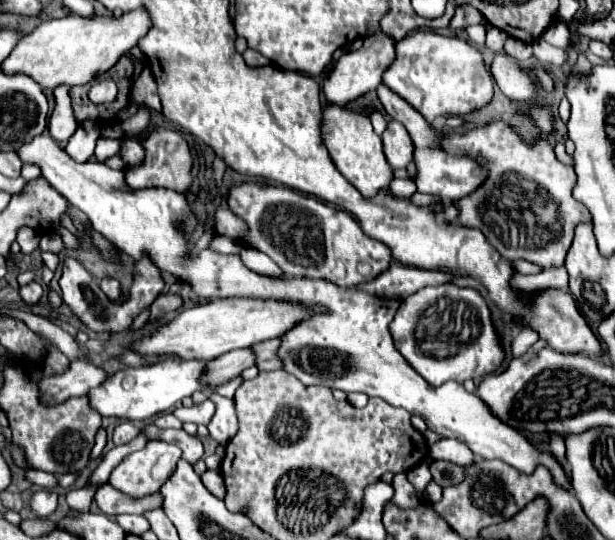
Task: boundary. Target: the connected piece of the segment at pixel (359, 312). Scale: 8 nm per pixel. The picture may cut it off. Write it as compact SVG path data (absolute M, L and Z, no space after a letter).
M48 133L38 135L16 153L24 163L38 165L42 177L72 205L84 211L92 227L120 251L134 259L148 257L160 271L184 281L202 299L294 299L294 303L322 303L322 307L330 307L326 315L310 315L306 323L298 323L298 327L292 327L280 337L278 357L282 359L282 369L302 383L380 397L392 407L402 407L412 415L420 415L428 429L466 443L472 453L482 459L500 459L526 475L544 465L552 473L556 485L570 489L570 479L560 461L550 451L536 449L524 433L506 427L496 415L490 415L490 407L486 407L478 395L468 393L454 381L432 387L402 359L388 331L398 309L398 299L376 297L360 289L340 289L330 281L310 277L266 277L248 269L240 255L222 255L212 249L202 249L198 255L192 255L186 231L192 233L196 229L198 217L186 195L164 187L134 191L126 187L122 171L110 169L98 161L76 163Z

